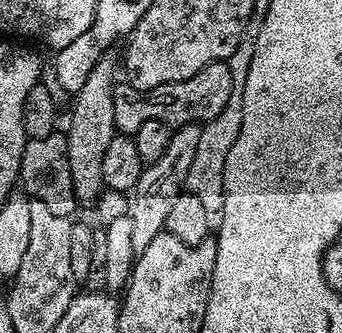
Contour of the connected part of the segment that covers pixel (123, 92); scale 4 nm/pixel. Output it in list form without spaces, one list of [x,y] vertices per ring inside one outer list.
[[[228,61],[207,64],[195,76],[175,84],[163,84],[152,92],[136,90],[128,84],[117,84],[113,88],[113,103],[115,104],[115,124],[122,134],[132,136],[139,128],[139,124],[148,118],[163,120],[171,128],[193,123],[204,124],[217,118],[223,108],[227,108],[227,100],[231,100],[231,72]]]

